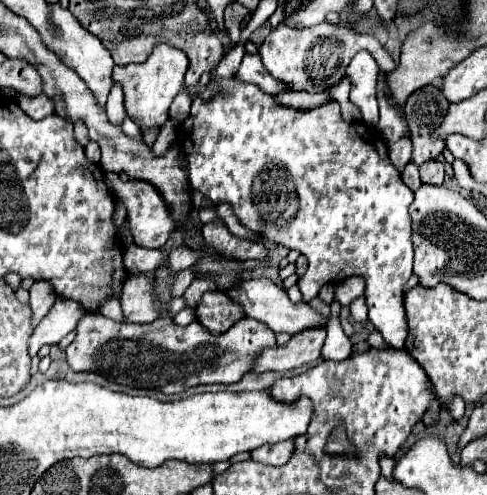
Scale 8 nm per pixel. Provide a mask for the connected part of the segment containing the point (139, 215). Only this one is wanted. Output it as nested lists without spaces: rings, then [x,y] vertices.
[[[107,172],[105,178],[107,178],[107,186],[117,196],[121,196],[123,204],[127,206],[127,220],[129,220],[129,230],[131,230],[133,242],[143,248],[161,248],[167,242],[169,234],[175,230],[175,220],[171,218],[161,194],[149,182],[143,182],[143,180],[121,182],[119,176],[111,174],[111,172]]]

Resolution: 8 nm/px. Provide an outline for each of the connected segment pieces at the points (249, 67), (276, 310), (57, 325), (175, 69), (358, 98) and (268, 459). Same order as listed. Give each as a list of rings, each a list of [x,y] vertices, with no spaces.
[[[245,54],[243,56],[243,62],[235,74],[237,80],[241,82],[253,82],[257,84],[263,92],[267,94],[279,94],[279,92],[285,92],[285,88],[281,86],[281,82],[275,82],[269,74],[269,70],[263,66],[259,54]]]
[[[253,278],[245,284],[239,284],[233,290],[227,290],[227,294],[243,306],[247,318],[255,318],[259,322],[265,322],[273,332],[287,332],[287,334],[297,334],[303,332],[307,328],[323,328],[327,326],[327,316],[321,316],[319,312],[315,312],[309,304],[305,302],[291,302],[287,298],[287,292],[277,286],[275,282],[267,280],[267,278]]]
[[[59,298],[49,314],[35,326],[31,338],[29,338],[29,354],[35,356],[41,346],[45,344],[59,344],[63,336],[67,336],[77,322],[85,316],[85,308],[79,302]]]
[[[157,46],[143,64],[113,66],[113,82],[119,82],[123,88],[127,116],[139,126],[141,132],[149,128],[161,128],[169,120],[169,106],[175,94],[183,88],[183,76],[188,65],[189,60],[183,50],[171,46]]]
[[[367,50],[357,52],[347,66],[347,78],[351,80],[351,102],[361,110],[363,120],[373,126],[379,122],[379,108],[375,98],[377,72],[379,66]]]
[[[287,440],[287,442],[275,444],[275,446],[261,446],[259,450],[253,450],[251,456],[255,462],[263,462],[263,464],[271,464],[271,466],[283,466],[289,462],[293,452],[295,452],[295,442]]]

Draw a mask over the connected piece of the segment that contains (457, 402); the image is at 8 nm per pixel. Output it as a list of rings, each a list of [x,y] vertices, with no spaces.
[[[453,398],[451,402],[443,404],[443,408],[447,408],[449,414],[451,414],[455,420],[459,420],[459,418],[463,416],[463,412],[465,412],[465,402],[463,402],[461,398]]]

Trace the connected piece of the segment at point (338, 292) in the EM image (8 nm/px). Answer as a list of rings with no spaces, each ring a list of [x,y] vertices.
[[[351,276],[337,284],[335,288],[335,298],[341,302],[341,306],[349,306],[359,294],[365,292],[365,280],[361,276]]]

